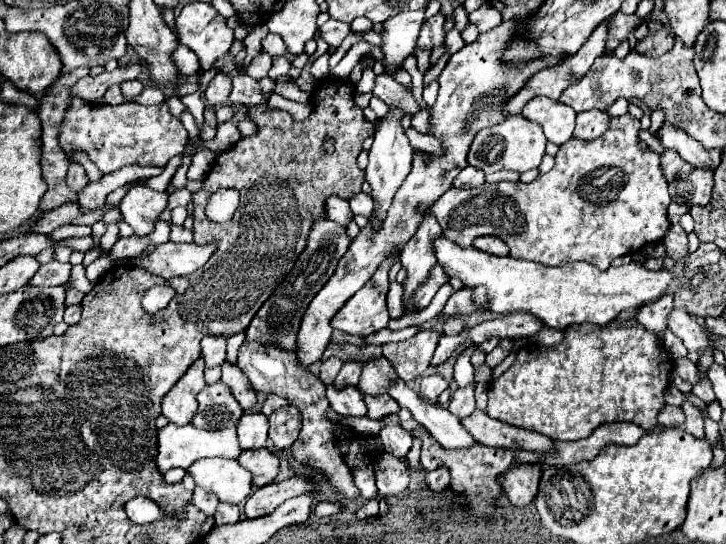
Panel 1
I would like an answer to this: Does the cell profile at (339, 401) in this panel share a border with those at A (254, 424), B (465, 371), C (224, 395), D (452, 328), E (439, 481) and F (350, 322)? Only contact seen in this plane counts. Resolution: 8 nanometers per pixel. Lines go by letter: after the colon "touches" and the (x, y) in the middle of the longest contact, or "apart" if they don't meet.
A: apart
B: apart
C: apart
D: apart
E: apart
F: apart

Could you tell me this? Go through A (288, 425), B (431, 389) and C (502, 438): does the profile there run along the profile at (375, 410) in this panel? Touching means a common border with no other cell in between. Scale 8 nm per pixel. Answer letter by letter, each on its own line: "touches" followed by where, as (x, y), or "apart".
A: apart
B: apart
C: apart

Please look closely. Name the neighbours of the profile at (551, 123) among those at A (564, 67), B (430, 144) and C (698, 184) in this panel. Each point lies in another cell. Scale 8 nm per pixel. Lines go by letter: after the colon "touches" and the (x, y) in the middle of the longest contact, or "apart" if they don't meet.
A: touches (535, 97)
B: apart
C: apart

